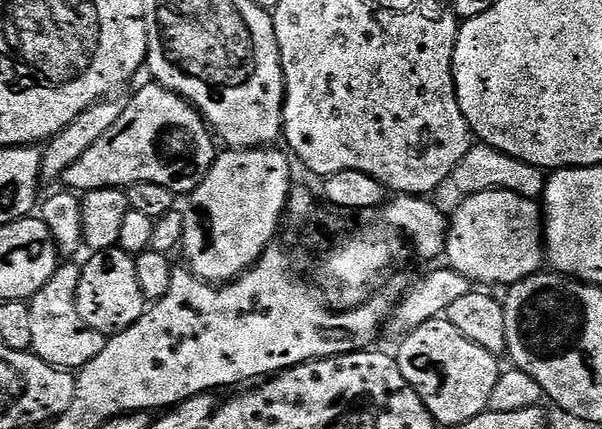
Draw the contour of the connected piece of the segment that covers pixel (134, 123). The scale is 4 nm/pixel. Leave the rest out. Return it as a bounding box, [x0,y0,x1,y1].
[62,82,218,194]

